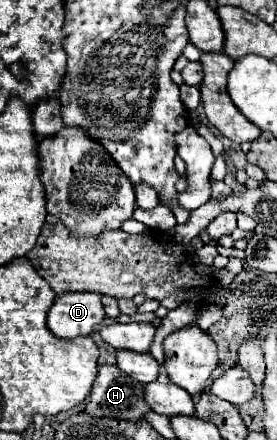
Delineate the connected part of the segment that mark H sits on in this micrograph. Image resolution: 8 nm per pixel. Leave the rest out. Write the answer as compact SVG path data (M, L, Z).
M104 364L84 410L94 418L108 416L126 422L138 422L150 412L150 406L146 404L142 384L130 380L130 376L116 368L116 364Z

